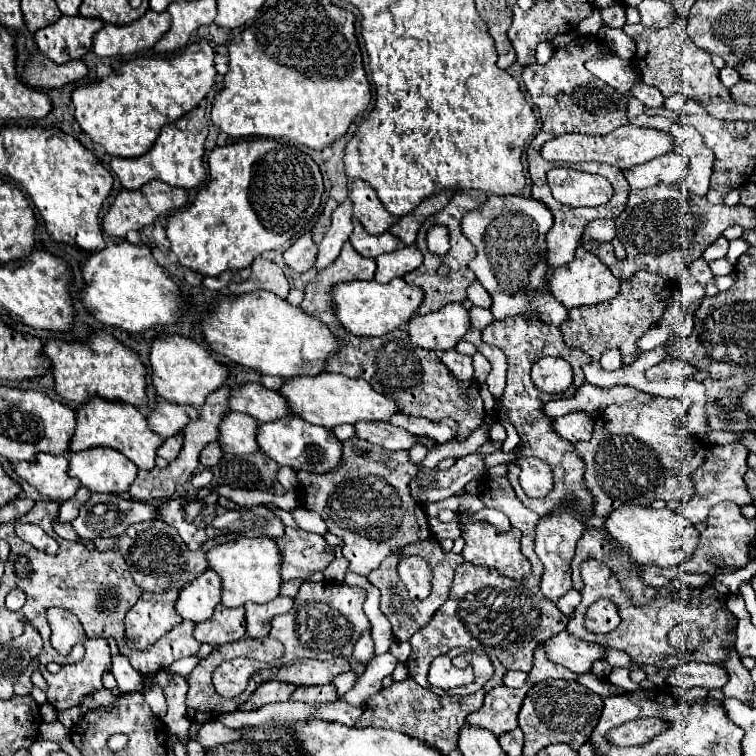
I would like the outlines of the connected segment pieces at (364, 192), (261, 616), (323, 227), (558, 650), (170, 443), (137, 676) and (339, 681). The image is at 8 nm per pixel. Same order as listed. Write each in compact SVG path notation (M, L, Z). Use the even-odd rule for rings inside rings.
M364 180L350 182L350 200L352 200L352 214L360 220L368 234L384 234L390 230L392 224L398 222L396 216L388 214L382 202L376 198L372 186Z
M278 596L274 602L270 604L252 604L248 602L246 608L246 624L248 624L248 636L250 638L264 638L270 634L270 622L274 616L278 614L286 614L292 608L292 598L288 596Z
M330 198L330 200L326 202L326 206L324 206L324 210L322 210L322 214L320 214L320 218L316 220L316 224L314 224L314 228L312 228L312 238L314 238L316 244L322 242L324 234L326 234L326 230L328 230L328 226L330 226L330 214L332 214L332 210L334 210L336 206L338 206L338 202Z
M566 630L550 638L548 642L542 642L544 652L548 654L548 660L554 664L560 664L576 674L590 672L590 666L596 658L604 658L604 646L590 644L586 640L578 640Z
M182 434L172 436L172 438L166 438L164 444L158 448L158 456L162 456L162 458L168 460L168 462L176 460L176 456L180 456L180 446L182 446L182 442L184 442L182 438L184 438Z
M116 654L112 660L112 674L118 682L120 692L142 692L144 690L144 678L140 672L136 672L130 662L122 654Z
M346 672L346 674L340 674L336 680L334 680L334 686L338 688L338 694L346 694L356 682L356 674L354 672Z

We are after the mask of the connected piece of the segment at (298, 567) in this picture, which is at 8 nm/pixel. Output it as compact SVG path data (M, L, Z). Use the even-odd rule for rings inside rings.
M286 528L286 534L284 538L276 538L276 544L280 546L280 552L284 556L282 560L282 568L280 568L280 574L282 574L282 580L308 580L310 574L314 572L322 572L326 570L326 566L334 560L334 554L326 550L326 540L318 534L310 534L306 530L300 530L300 528Z

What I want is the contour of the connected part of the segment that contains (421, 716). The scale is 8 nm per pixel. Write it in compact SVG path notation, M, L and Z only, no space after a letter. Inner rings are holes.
M492 656L492 664L496 668L496 674L490 682L486 682L486 686L474 694L468 696L438 696L422 686L418 686L416 682L412 682L412 678L404 680L404 682L394 682L390 688L382 688L380 692L376 692L364 706L364 714L358 720L358 728L388 728L388 730L398 730L404 732L412 738L418 738L426 744L430 744L432 748L440 750L442 754L448 754L456 748L458 742L458 732L460 728L466 724L466 716L480 710L484 694L488 690L492 690L494 686L502 686L504 682L504 674L506 668L500 664L500 660L496 656Z

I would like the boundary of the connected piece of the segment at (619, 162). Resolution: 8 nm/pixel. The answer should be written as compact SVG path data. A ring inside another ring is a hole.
M626 124L626 126L620 126L620 128L616 128L616 130L612 130L610 134L604 134L604 136L564 134L564 136L552 138L550 142L546 142L542 146L542 158L548 160L548 162L588 162L588 160L596 160L596 162L616 166L620 170L628 170L628 168L644 164L644 162L648 162L656 156L668 154L672 150L672 144L674 144L674 140L666 132Z

